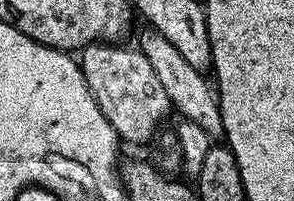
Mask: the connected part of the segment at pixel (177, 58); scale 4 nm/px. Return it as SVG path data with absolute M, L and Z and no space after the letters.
M143 28L139 35L137 48L145 52L148 63L152 63L152 71L156 71L156 79L160 79L164 91L168 91L168 99L171 106L179 113L179 118L192 122L196 127L203 129L212 139L221 138L224 133L222 126L222 109L218 105L218 95L213 84L206 82L207 74L201 69L192 67L164 35L160 35L155 29Z

